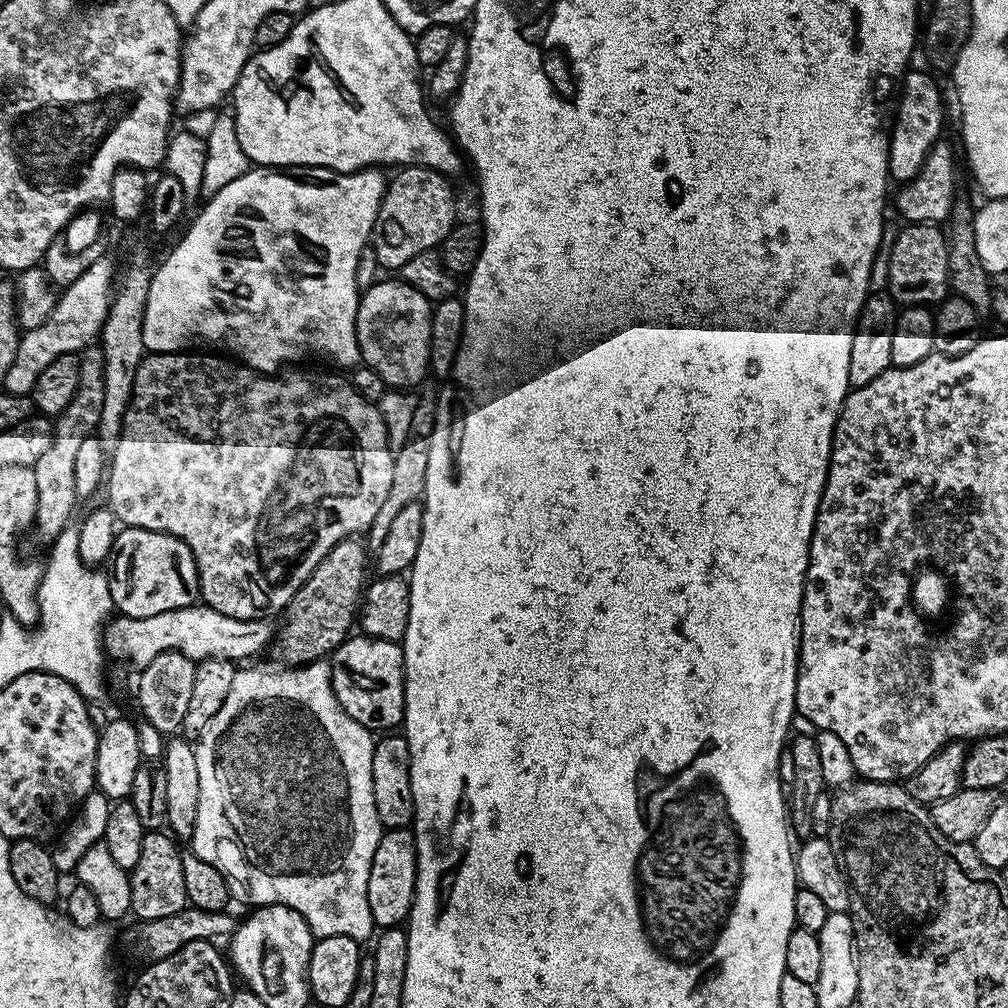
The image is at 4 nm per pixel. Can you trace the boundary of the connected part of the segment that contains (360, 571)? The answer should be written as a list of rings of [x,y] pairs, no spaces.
[[[359,539],[338,542],[322,562],[306,578],[306,582],[288,603],[284,625],[278,628],[270,645],[270,652],[284,666],[312,664],[315,660],[331,657],[336,647],[353,635],[358,620],[358,609],[366,587],[364,575],[370,572],[370,556]]]

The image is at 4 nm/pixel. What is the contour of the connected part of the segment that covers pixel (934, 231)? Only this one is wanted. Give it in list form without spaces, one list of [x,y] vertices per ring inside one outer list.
[[[905,223],[904,229],[897,234],[892,240],[892,249],[888,252],[888,285],[886,285],[886,291],[897,305],[900,306],[936,306],[940,301],[945,299],[949,295],[949,280],[948,280],[948,237],[943,227],[934,224],[910,224]]]

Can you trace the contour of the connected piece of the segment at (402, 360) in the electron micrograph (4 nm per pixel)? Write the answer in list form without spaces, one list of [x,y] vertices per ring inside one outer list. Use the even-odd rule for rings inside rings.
[[[385,278],[377,279],[374,286],[370,286],[362,293],[360,298],[360,305],[356,311],[356,337],[358,338],[358,346],[360,347],[360,359],[367,367],[376,371],[379,376],[385,382],[385,385],[391,386],[396,390],[408,390],[411,389],[411,384],[416,384],[425,375],[429,375],[430,369],[428,367],[428,355],[430,354],[430,322],[432,321],[433,305],[421,294],[418,290],[414,290],[414,286],[405,284],[403,280],[399,278],[393,278],[393,280],[384,280]]]

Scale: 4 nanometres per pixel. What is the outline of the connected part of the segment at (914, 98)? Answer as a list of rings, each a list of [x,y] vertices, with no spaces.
[[[905,72],[898,88],[888,134],[888,175],[896,182],[910,181],[918,170],[922,170],[922,162],[926,162],[928,152],[943,133],[940,131],[944,128],[944,100],[940,97],[935,78],[931,76],[933,73],[928,72]]]

